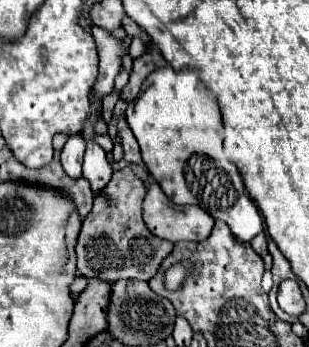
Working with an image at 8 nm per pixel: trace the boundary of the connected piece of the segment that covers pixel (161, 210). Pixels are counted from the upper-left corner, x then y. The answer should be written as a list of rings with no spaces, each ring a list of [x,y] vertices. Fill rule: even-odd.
[[[151,183],[147,187],[143,201],[143,219],[153,235],[171,243],[203,241],[209,237],[215,223],[213,217],[197,205],[189,205],[187,213],[185,209],[179,211],[173,207],[157,183]]]

